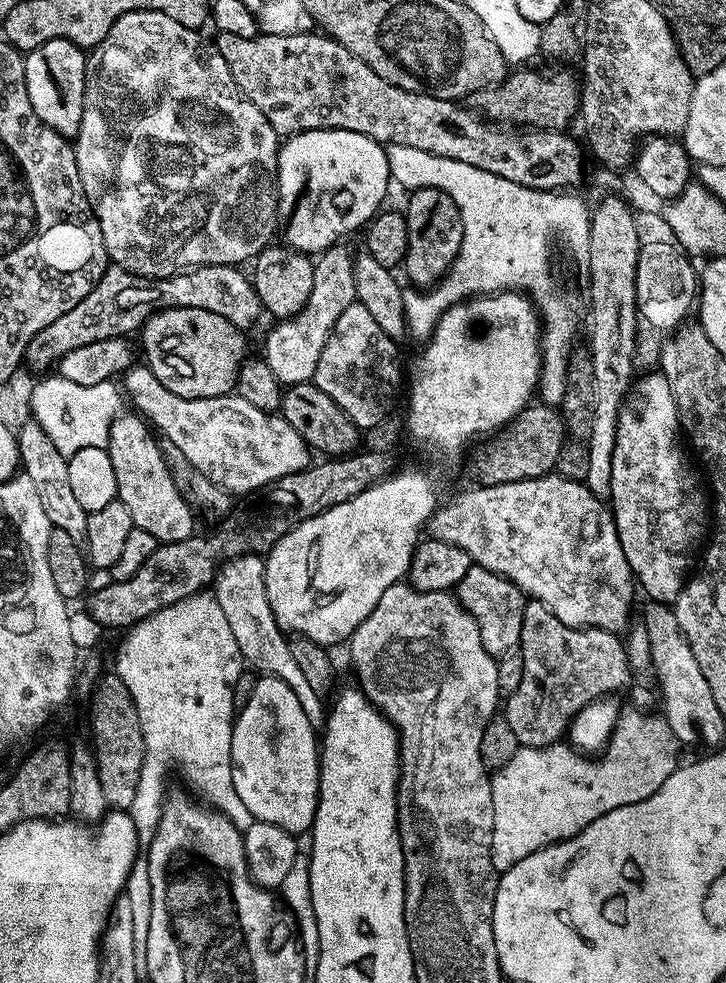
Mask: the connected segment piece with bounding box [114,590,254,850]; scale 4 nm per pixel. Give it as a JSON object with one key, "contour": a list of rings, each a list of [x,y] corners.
{"contour":[[[211,591],[195,592],[142,618],[123,633],[120,645],[116,648],[116,668],[114,675],[130,690],[134,706],[138,710],[138,722],[144,739],[144,761],[142,774],[138,778],[138,790],[130,815],[134,830],[138,834],[141,849],[147,850],[152,845],[154,834],[158,830],[160,809],[164,807],[164,775],[171,764],[177,764],[180,772],[192,783],[191,791],[203,803],[223,812],[238,829],[246,829],[254,822],[250,810],[238,798],[234,790],[232,773],[232,725],[238,711],[234,702],[234,682],[238,682],[246,665],[240,658],[238,642],[234,642],[234,633],[226,618],[222,615],[222,606],[218,606]]]}

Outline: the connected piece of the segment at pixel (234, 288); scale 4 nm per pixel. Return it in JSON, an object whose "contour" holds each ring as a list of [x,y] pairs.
{"contour":[[[203,264],[201,268],[190,268],[187,272],[180,272],[176,276],[168,277],[167,280],[155,280],[149,276],[139,276],[125,268],[110,266],[102,274],[100,281],[90,290],[90,294],[86,294],[86,298],[82,298],[82,302],[78,302],[78,306],[74,306],[74,310],[66,310],[66,314],[62,314],[62,318],[54,318],[54,322],[50,322],[50,326],[46,326],[44,330],[38,330],[38,334],[34,334],[34,338],[30,338],[24,351],[27,367],[32,370],[48,367],[51,369],[64,355],[70,353],[70,350],[77,349],[78,346],[87,346],[92,342],[100,342],[102,339],[112,337],[125,337],[130,334],[128,332],[132,331],[135,333],[153,312],[162,308],[210,310],[210,314],[222,314],[222,318],[226,318],[226,322],[230,322],[234,327],[248,330],[248,327],[259,316],[262,316],[262,305],[251,279],[245,273],[243,276],[240,271],[239,267],[231,264]]]}

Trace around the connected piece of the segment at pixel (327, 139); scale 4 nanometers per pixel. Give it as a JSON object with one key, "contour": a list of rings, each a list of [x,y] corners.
{"contour":[[[323,128],[309,132],[297,132],[287,137],[279,145],[276,153],[276,171],[278,173],[278,208],[281,213],[292,212],[288,221],[283,221],[283,243],[305,254],[319,254],[339,245],[343,236],[351,232],[359,233],[368,221],[381,211],[384,195],[388,192],[390,177],[388,159],[384,153],[385,145],[350,130]]]}

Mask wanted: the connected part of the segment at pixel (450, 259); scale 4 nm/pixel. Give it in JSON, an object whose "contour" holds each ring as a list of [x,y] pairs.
{"contour":[[[417,188],[411,193],[404,212],[408,227],[408,245],[402,271],[408,275],[409,285],[424,290],[436,284],[454,262],[462,246],[462,214],[454,206],[454,198],[437,188]]]}

